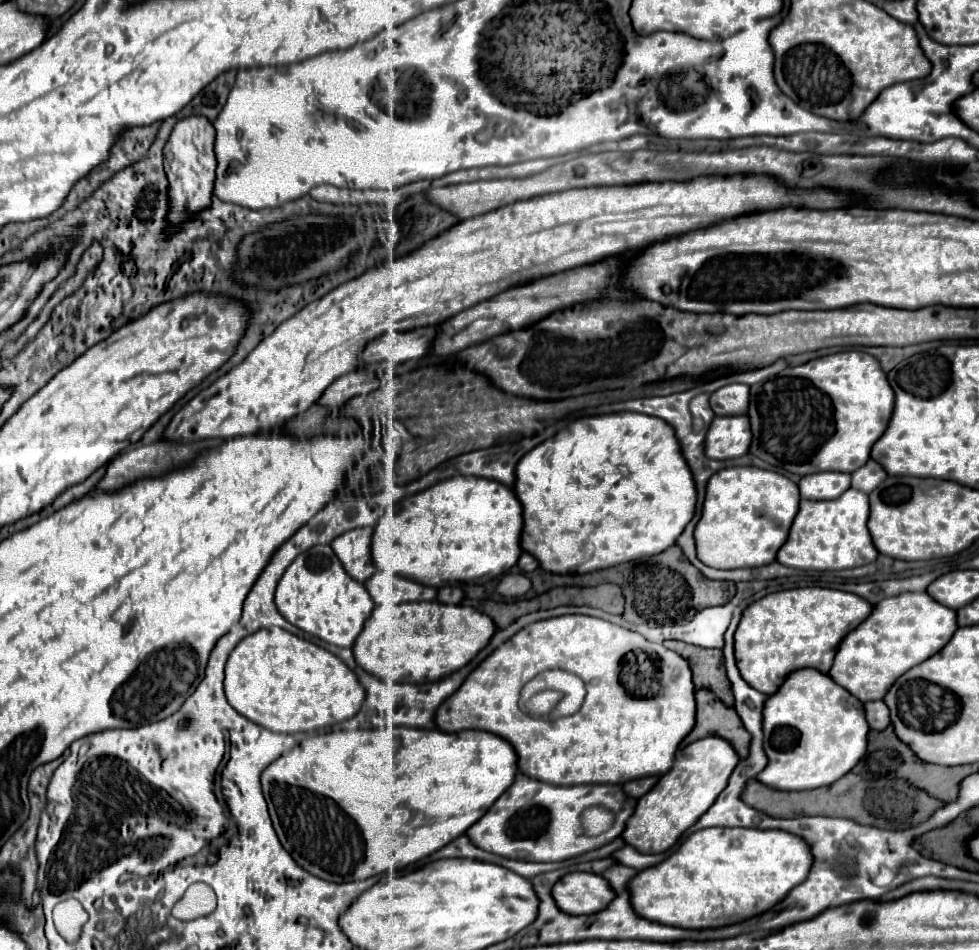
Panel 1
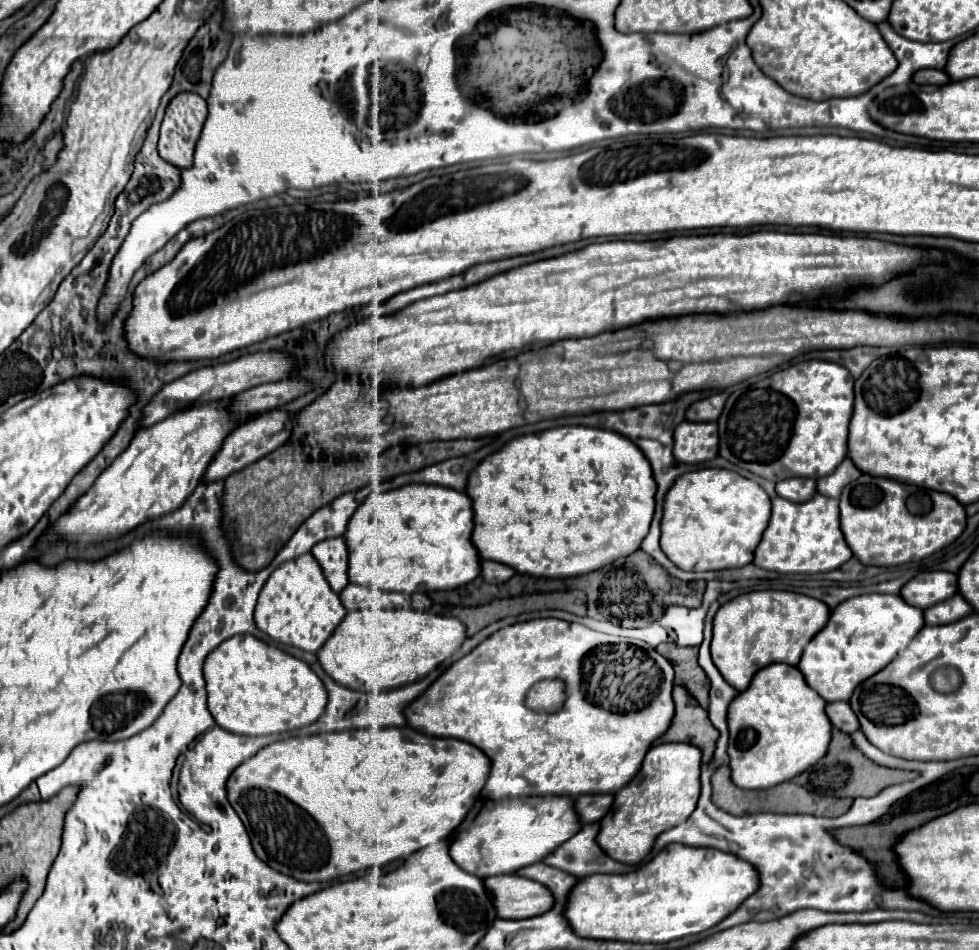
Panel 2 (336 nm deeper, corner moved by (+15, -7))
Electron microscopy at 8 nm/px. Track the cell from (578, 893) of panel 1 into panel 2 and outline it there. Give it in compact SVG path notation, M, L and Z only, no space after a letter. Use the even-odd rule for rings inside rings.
M519 875L489 877L483 883L493 899L497 917L501 919L535 917L553 905L553 897L549 897L545 885Z

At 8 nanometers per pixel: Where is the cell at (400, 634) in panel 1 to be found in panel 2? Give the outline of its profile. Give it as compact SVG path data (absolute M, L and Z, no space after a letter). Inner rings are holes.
M359 609L349 611L343 617L343 621L333 631L333 637L329 637L325 645L317 651L317 659L323 671L335 683L365 693L379 693L385 689L395 689L419 681L439 663L451 657L461 647L463 641L465 641L465 625L455 617L439 617L428 611L413 611L413 609L377 609L377 611Z

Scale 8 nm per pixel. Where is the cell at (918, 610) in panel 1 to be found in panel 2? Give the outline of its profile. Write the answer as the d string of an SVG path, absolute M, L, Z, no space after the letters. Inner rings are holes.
M881 593L859 595L839 603L831 611L825 629L821 629L821 633L809 641L801 655L797 665L799 671L803 673L809 687L815 689L825 701L849 701L853 689L889 665L923 627L921 609L905 605L899 595L873 595Z

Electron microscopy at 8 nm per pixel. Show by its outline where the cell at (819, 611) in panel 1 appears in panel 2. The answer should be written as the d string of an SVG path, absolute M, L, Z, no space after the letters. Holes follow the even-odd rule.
M751 591L719 607L713 619L711 657L729 685L737 691L749 687L751 677L771 663L797 665L803 645L825 627L829 607L813 597L791 591Z

